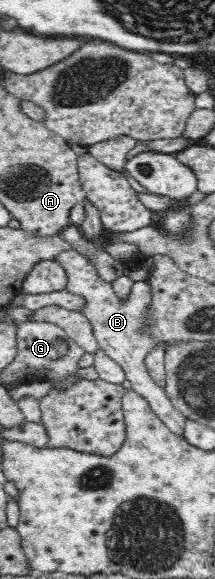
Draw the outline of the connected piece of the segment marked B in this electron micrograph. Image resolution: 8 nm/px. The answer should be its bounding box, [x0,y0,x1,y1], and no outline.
[58,248,187,435]

